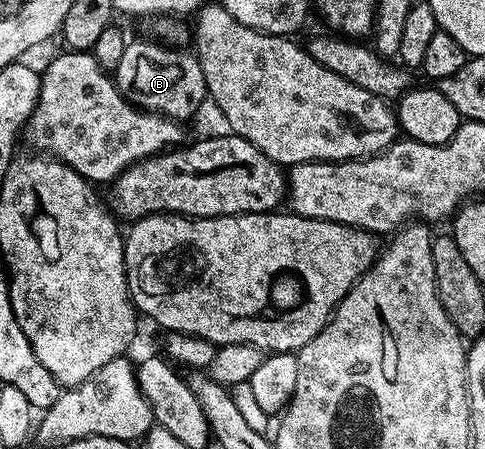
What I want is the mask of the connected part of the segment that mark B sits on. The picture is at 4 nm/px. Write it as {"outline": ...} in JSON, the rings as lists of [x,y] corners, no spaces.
{"outline":[[[162,42],[151,44],[128,43],[121,62],[117,62],[113,73],[119,93],[144,112],[154,112],[169,120],[187,122],[187,119],[204,103],[208,103],[205,74],[194,51],[179,46],[168,46]]]}

